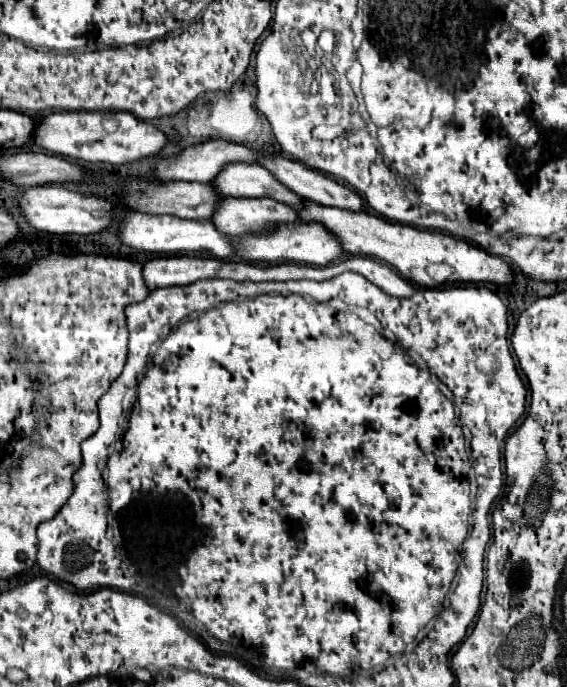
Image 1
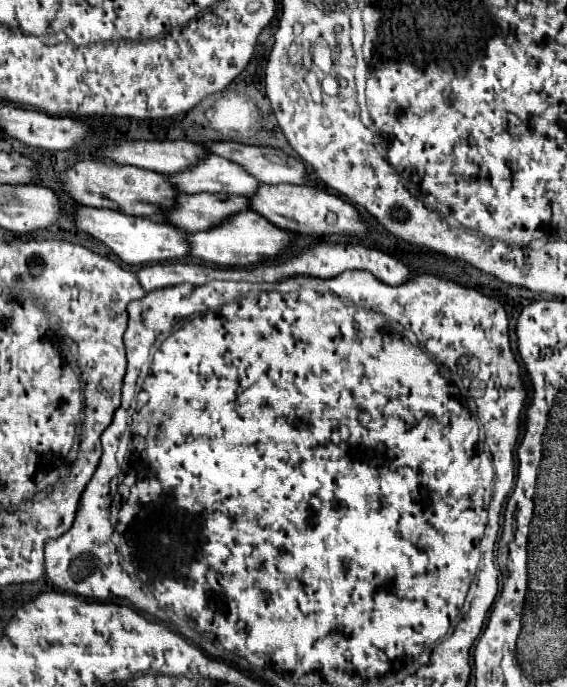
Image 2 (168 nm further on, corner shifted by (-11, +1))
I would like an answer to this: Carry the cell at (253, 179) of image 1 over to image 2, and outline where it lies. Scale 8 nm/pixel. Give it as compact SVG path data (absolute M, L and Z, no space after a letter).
M209 155L191 167L191 171L169 175L167 181L171 185L181 187L181 193L227 193L227 195L253 195L257 191L259 181L251 177L243 167L233 161L221 159L217 155Z

